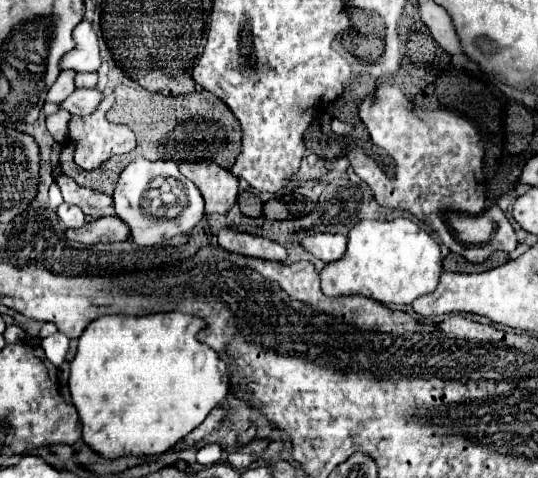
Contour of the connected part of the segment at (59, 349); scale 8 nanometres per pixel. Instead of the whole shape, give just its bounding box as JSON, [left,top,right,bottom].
[41,332,69,366]

